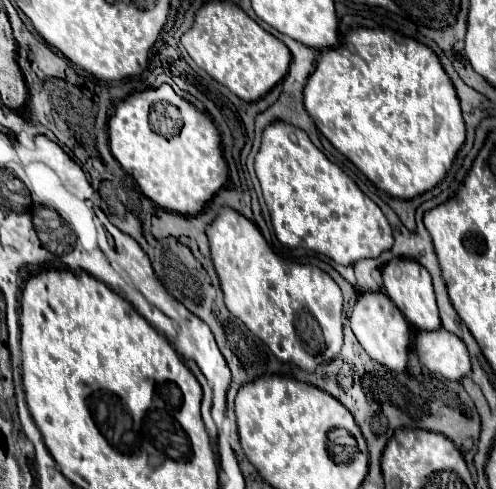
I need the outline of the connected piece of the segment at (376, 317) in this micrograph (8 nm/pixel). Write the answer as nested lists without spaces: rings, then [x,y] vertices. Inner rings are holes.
[[[362,293],[356,301],[356,307],[350,315],[352,331],[362,345],[362,349],[374,357],[376,363],[404,373],[408,367],[408,345],[410,345],[410,325],[406,317],[402,317],[402,311],[386,297],[384,293]]]

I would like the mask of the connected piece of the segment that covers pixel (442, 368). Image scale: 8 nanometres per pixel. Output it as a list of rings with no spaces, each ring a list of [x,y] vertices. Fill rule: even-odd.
[[[446,329],[420,331],[414,343],[422,365],[426,365],[430,371],[450,381],[470,375],[472,365],[468,349],[460,337],[454,337],[454,333],[446,333]]]

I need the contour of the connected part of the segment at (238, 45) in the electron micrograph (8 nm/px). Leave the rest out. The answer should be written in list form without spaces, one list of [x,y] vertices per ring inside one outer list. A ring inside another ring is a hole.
[[[230,1],[204,3],[196,11],[192,29],[182,35],[182,45],[200,69],[228,87],[242,101],[256,101],[264,97],[286,75],[290,65],[290,51],[286,45],[264,31]]]

